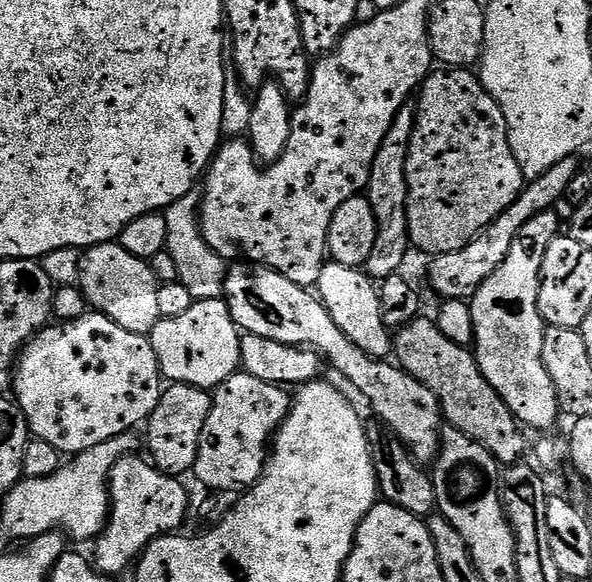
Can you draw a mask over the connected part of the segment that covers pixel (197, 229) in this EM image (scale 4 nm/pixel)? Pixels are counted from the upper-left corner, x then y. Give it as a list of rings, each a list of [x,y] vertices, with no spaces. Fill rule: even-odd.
[[[197,189],[188,191],[180,200],[176,200],[171,206],[167,206],[164,213],[168,224],[168,240],[165,250],[168,256],[176,263],[178,282],[192,292],[192,296],[199,302],[222,298],[226,289],[226,272],[228,262],[223,255],[215,252],[204,240],[202,235],[202,195]]]

